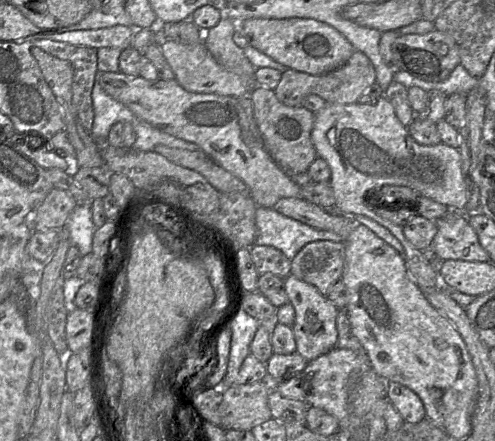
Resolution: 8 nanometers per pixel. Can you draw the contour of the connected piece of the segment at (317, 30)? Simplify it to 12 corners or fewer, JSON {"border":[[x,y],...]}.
{"border":[[249,18],[250,46],[321,75],[356,51],[312,18]]}

